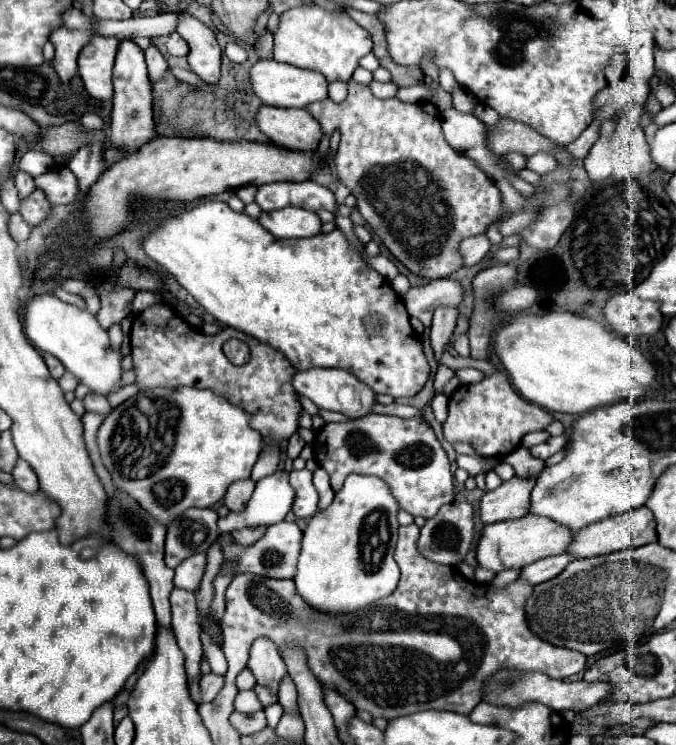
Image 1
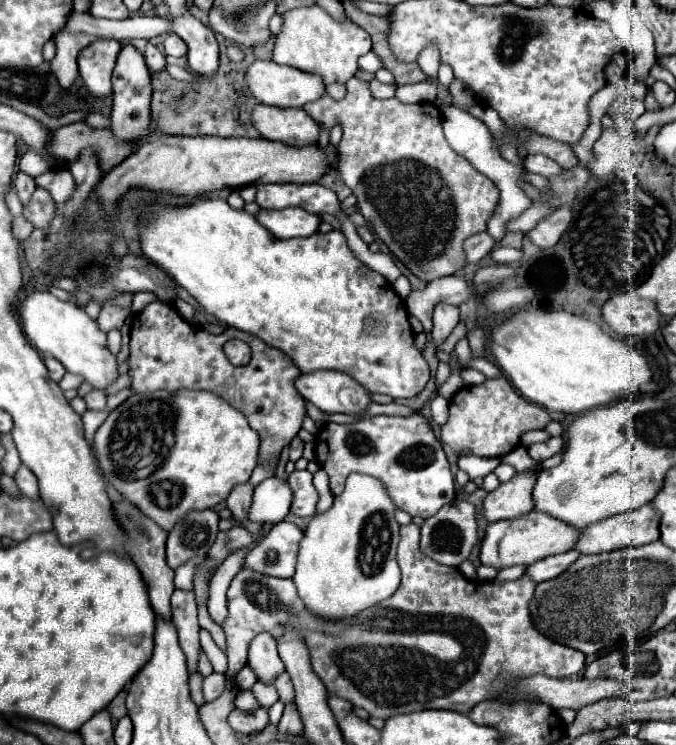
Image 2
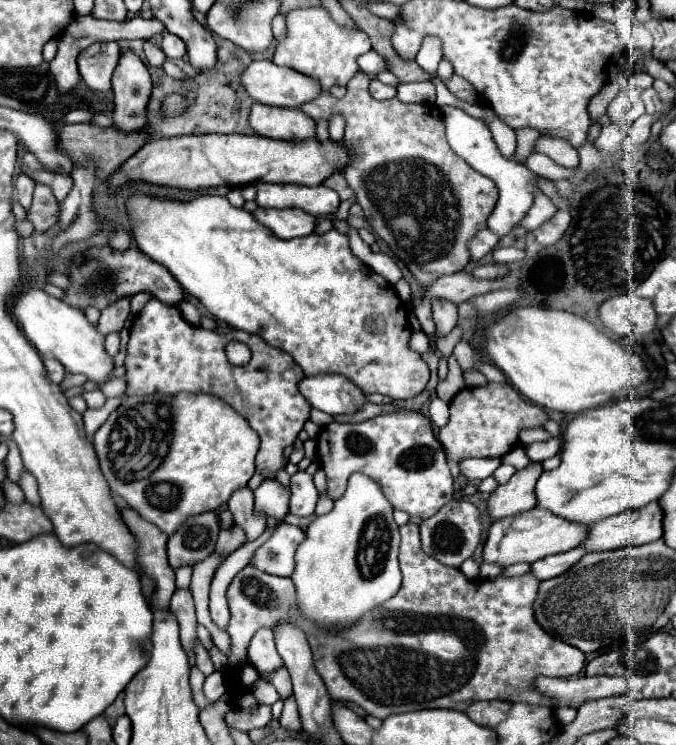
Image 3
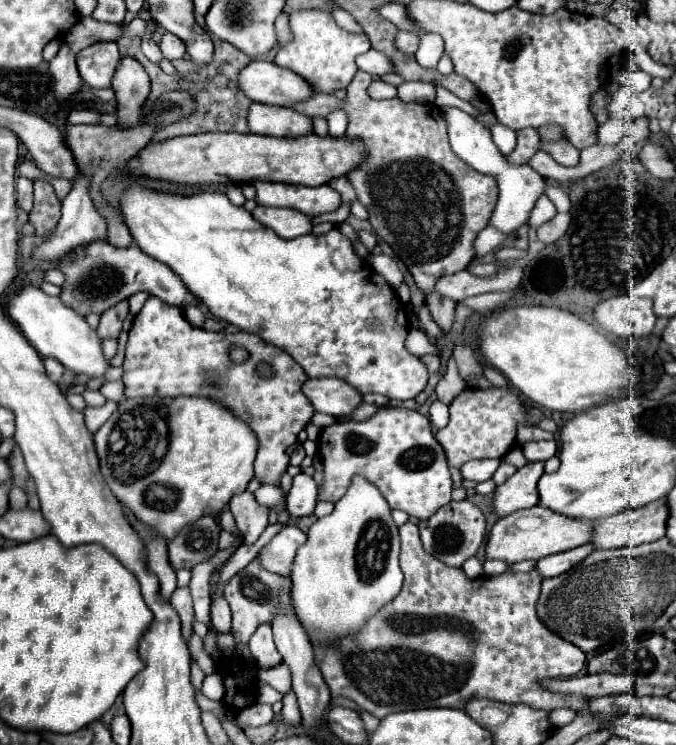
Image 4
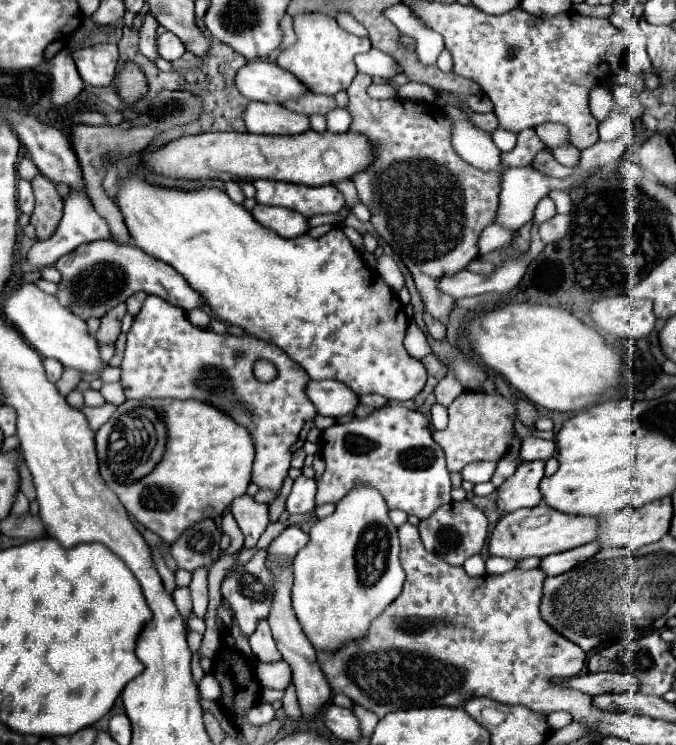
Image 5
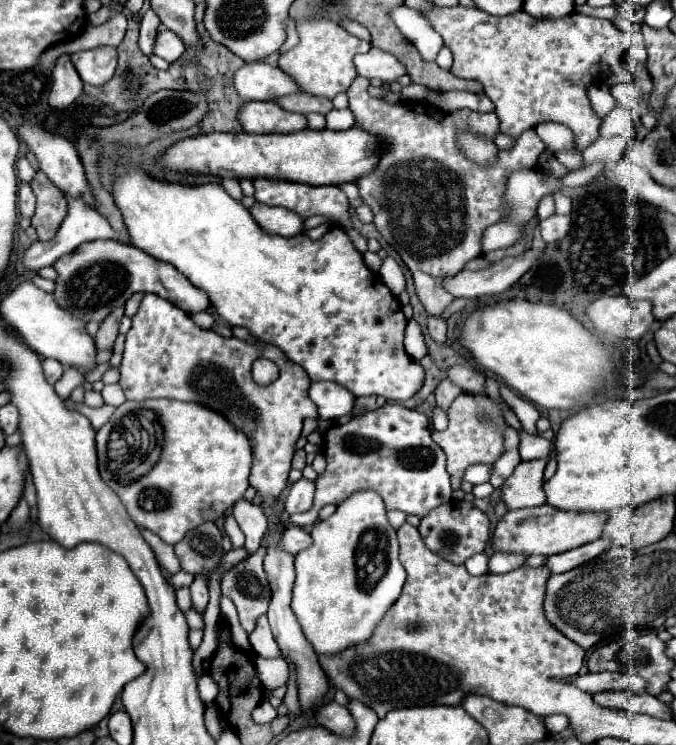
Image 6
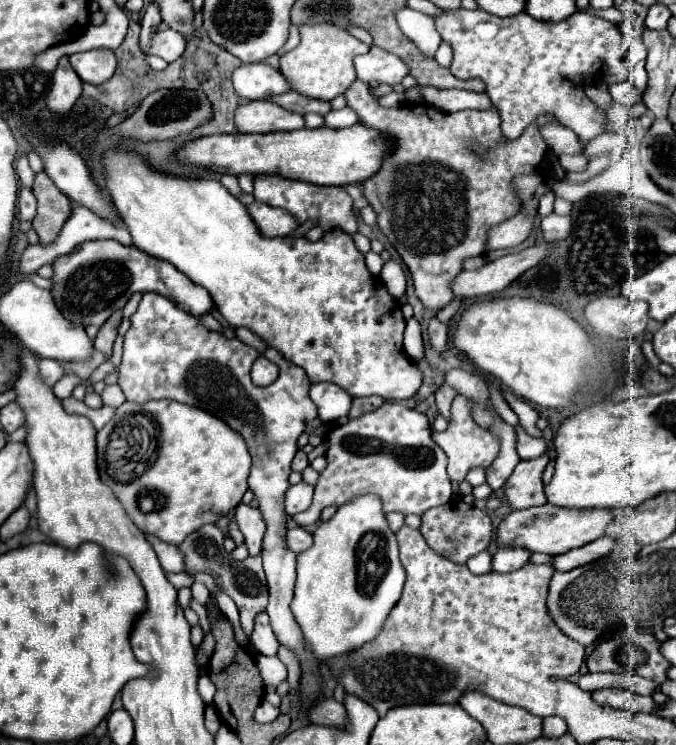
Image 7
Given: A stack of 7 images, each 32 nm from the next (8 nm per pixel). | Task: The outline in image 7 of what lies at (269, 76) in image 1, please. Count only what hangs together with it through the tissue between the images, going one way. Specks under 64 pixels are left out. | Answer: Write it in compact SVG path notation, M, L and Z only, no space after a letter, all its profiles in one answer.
M264 62L242 64L234 70L232 82L242 100L266 100L284 92L292 92L284 74Z

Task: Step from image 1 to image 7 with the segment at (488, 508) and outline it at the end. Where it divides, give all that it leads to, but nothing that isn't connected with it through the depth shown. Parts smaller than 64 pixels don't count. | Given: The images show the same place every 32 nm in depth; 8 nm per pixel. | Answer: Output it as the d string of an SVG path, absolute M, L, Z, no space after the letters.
M548 456L532 458L532 460L522 460L512 476L504 484L504 494L506 502L510 508L532 508L532 506L542 506L546 502L544 490L542 490L542 472L548 464Z

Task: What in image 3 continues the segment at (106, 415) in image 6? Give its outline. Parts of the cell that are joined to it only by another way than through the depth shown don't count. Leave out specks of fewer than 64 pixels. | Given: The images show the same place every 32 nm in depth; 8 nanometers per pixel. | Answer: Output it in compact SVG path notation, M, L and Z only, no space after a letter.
M120 396L120 398L110 398L104 408L100 408L100 410L87 409L83 413L84 428L90 440L92 440L98 428L104 424L104 420L110 416L110 412L112 412L120 402L122 402L122 396Z

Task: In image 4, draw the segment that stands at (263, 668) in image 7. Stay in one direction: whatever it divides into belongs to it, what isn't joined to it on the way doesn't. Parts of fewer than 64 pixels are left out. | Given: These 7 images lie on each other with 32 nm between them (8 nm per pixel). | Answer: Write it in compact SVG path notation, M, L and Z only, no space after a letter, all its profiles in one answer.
M286 664L268 668L268 670L258 670L258 678L266 684L270 684L272 688L276 688L280 694L288 694L292 690L290 686L290 670Z

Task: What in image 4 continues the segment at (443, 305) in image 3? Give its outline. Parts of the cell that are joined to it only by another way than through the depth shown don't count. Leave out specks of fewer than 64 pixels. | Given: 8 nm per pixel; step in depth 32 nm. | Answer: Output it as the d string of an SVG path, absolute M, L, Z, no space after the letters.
M356 72L352 82L348 84L348 94L344 100L338 100L332 94L316 94L294 108L310 118L322 116L326 118L334 110L344 110L348 116L348 128L346 128L346 138L360 138L364 144L366 158L350 172L346 178L356 190L356 196L360 204L368 210L368 222L376 230L376 234L390 244L390 248L396 252L396 256L406 264L406 268L412 272L418 288L424 292L428 298L428 308L432 312L434 322L440 326L444 334L450 332L454 318L456 318L456 302L450 298L442 298L432 292L436 280L444 274L456 274L460 270L466 270L466 266L472 262L474 252L472 252L472 242L476 234L486 228L496 200L498 200L498 186L492 176L480 174L464 160L460 160L446 136L446 120L444 114L438 106L428 106L428 104L406 104L400 98L392 100L374 100L368 96L368 86L370 78L364 76L364 72Z

